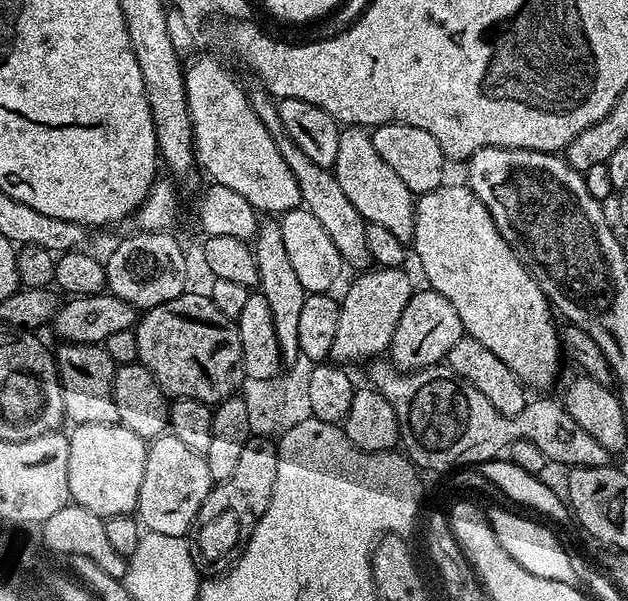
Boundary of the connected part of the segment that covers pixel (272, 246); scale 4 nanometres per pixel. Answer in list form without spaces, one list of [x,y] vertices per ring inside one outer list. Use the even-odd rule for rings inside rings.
[[[276,219],[269,220],[260,225],[257,235],[251,241],[253,257],[259,266],[259,282],[257,288],[267,298],[267,306],[271,306],[271,318],[275,322],[275,338],[279,338],[279,350],[281,359],[286,365],[293,364],[296,356],[301,354],[299,350],[299,318],[303,315],[303,302],[306,298],[303,282],[295,275],[291,261],[287,255],[287,249],[283,246],[283,234],[281,225]]]

